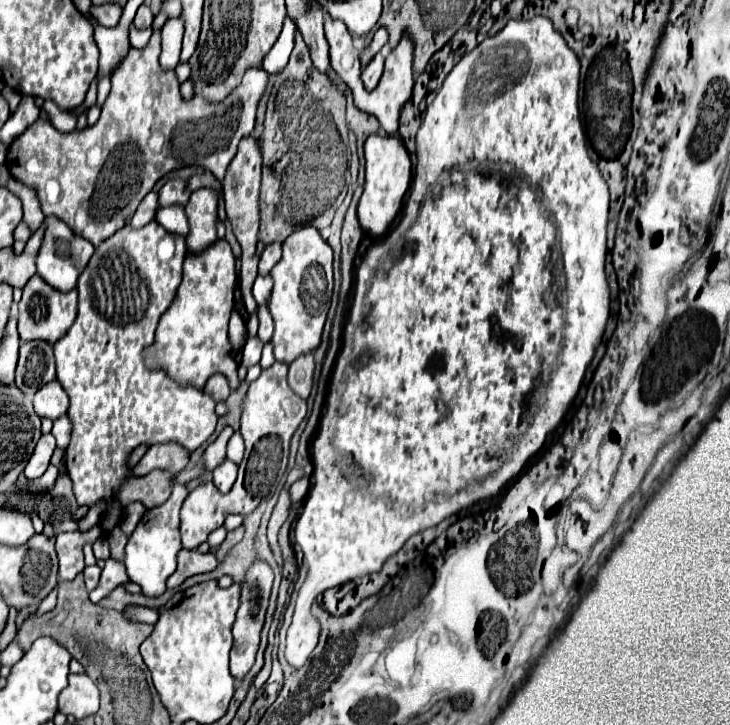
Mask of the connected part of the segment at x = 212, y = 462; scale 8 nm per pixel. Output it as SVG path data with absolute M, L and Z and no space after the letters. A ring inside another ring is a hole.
M226 426L226 428L220 432L220 436L206 448L206 452L204 452L206 470L212 472L214 468L218 468L218 466L226 460L226 444L228 444L230 436L232 436L232 428Z

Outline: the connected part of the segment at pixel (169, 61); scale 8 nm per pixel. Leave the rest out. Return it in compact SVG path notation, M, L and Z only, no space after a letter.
M170 18L162 28L162 54L160 64L164 70L174 70L180 60L180 48L182 48L182 36L184 36L184 20L182 18Z

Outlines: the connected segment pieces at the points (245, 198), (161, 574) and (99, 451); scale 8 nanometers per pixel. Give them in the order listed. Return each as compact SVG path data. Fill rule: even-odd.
M248 136L242 140L238 148L238 156L234 158L232 166L228 168L224 176L224 208L228 214L228 220L232 224L232 230L242 246L242 260L240 260L240 292L242 302L248 310L248 314L256 312L256 300L252 296L252 284L258 276L258 256L256 256L256 240L258 240L258 220L260 220L260 208L258 208L258 194L260 194L260 168L262 168L262 152L260 142L254 140L254 136Z
M176 484L172 490L172 496L158 508L148 510L142 520L138 522L136 530L130 534L126 544L126 570L130 582L138 584L142 588L142 594L148 598L156 598L166 592L166 580L176 570L176 556L182 550L182 544L178 540L178 520L180 520L180 508L186 500L188 490L184 484Z
M158 222L146 224L142 230L134 230L130 226L120 228L112 238L102 242L94 256L90 258L88 266L78 278L78 318L66 332L58 344L54 344L54 356L56 356L56 376L66 394L70 396L70 408L68 416L72 420L72 440L66 448L66 470L72 480L72 492L76 496L78 506L92 508L96 502L106 502L106 512L102 520L98 522L102 534L110 534L116 526L122 524L122 504L118 498L118 492L122 484L130 476L128 458L134 448L138 446L154 446L164 442L178 442L188 454L192 454L202 442L208 440L208 436L214 432L218 416L214 412L214 398L204 394L200 388L192 384L178 384L162 370L150 370L144 362L144 348L154 344L154 332L158 326L160 316L170 308L174 302L176 290L182 282L182 264L186 258L186 242L178 234L166 232ZM110 252L126 252L128 260L136 266L140 278L146 282L146 292L142 296L130 296L130 304L124 306L124 310L112 310L112 308L100 308L100 292L102 292L102 260L108 258Z

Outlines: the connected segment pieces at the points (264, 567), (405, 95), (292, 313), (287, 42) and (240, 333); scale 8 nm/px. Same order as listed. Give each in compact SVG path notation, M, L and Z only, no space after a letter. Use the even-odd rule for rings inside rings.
M254 560L248 576L244 576L244 584L240 590L240 608L236 612L236 622L232 628L234 634L234 646L230 652L230 674L234 676L236 684L240 684L244 680L244 676L250 672L250 668L254 666L256 660L256 652L260 646L260 632L264 626L264 614L268 608L268 596L270 596L270 588L272 588L272 580L274 580L274 572L268 566L268 562L264 560Z
M402 38L400 44L388 54L386 64L384 64L384 74L380 78L380 84L372 92L364 92L364 96L354 96L354 102L358 108L374 114L382 126L382 130L392 136L398 130L398 118L400 118L400 108L410 100L412 96L412 86L414 86L414 76L412 76L412 44Z
M314 226L296 230L282 244L282 260L272 268L274 288L268 310L274 318L274 358L290 364L302 354L310 354L320 346L322 328L332 298L332 248L322 240Z
M286 18L276 46L262 58L262 68L266 72L276 74L286 66L286 60L288 60L292 48L294 48L294 32L296 32L296 24L290 18Z
M234 310L232 318L230 318L230 344L234 350L240 350L244 346L244 342L246 342L246 326L244 326L238 310Z

